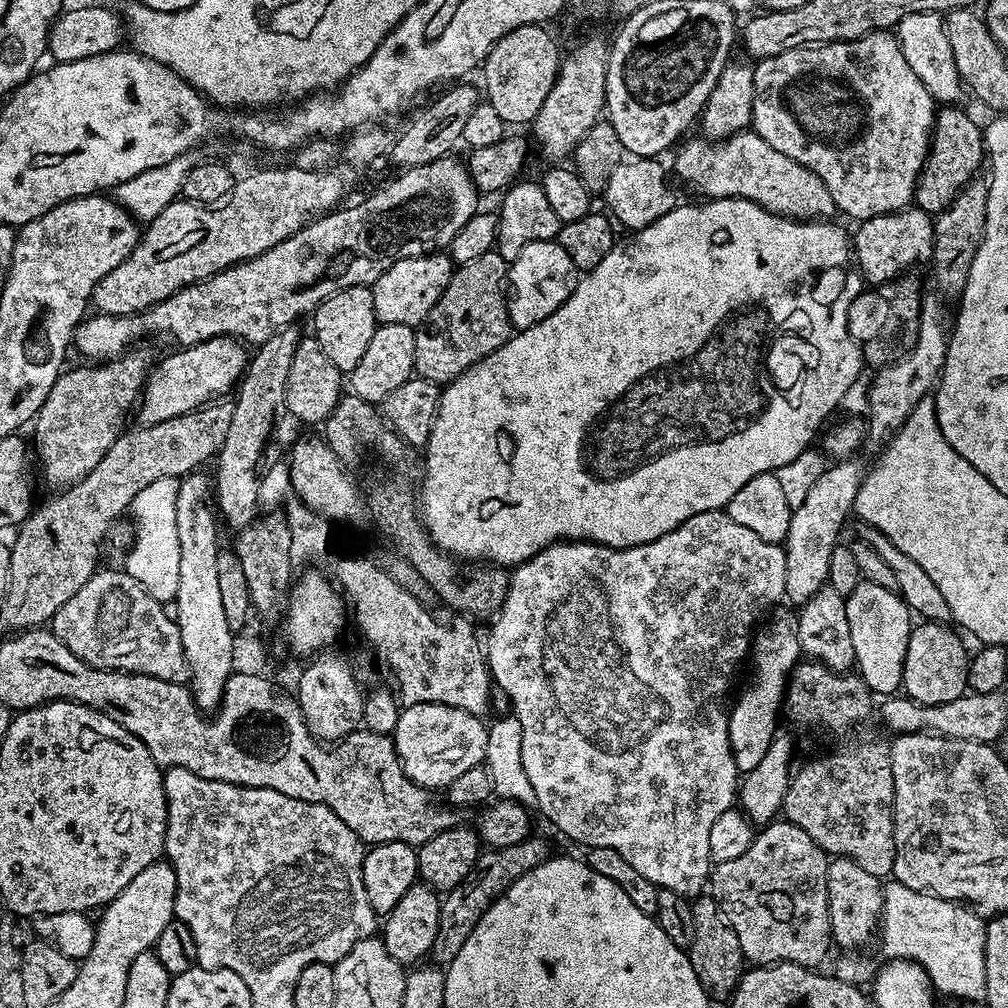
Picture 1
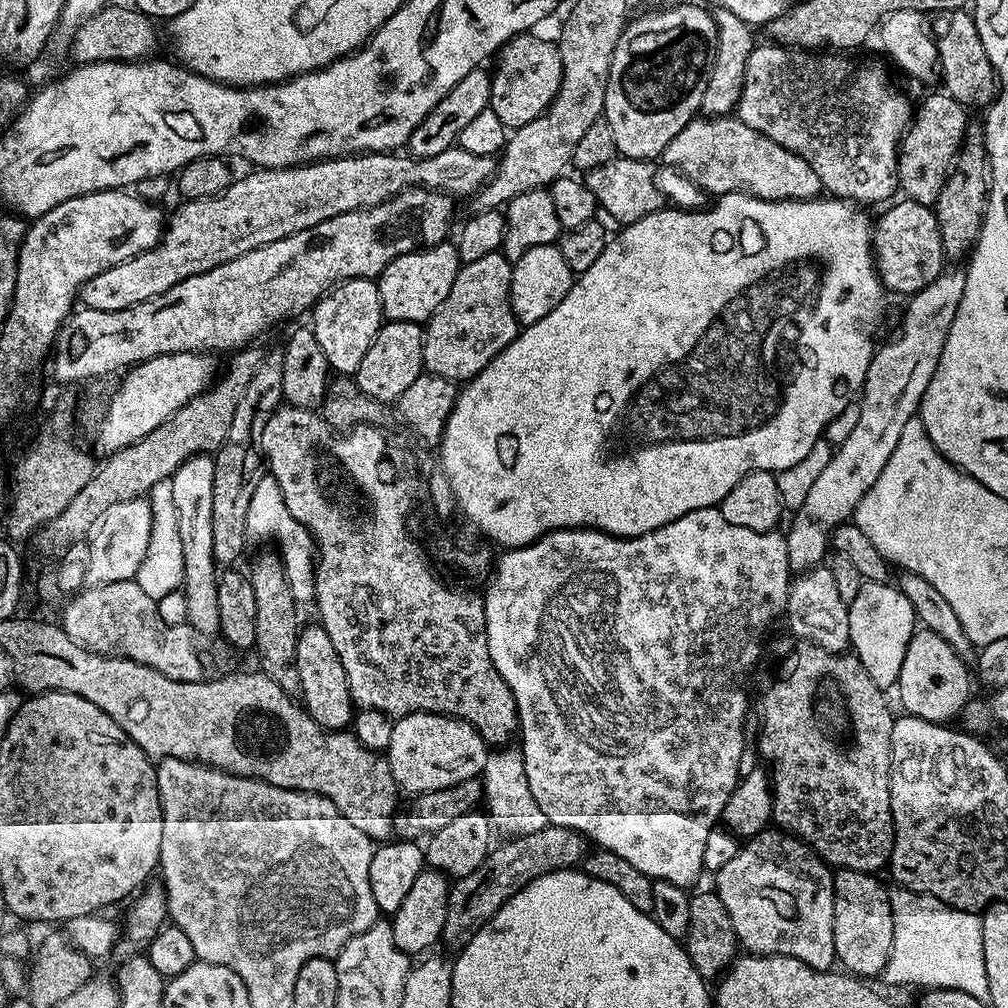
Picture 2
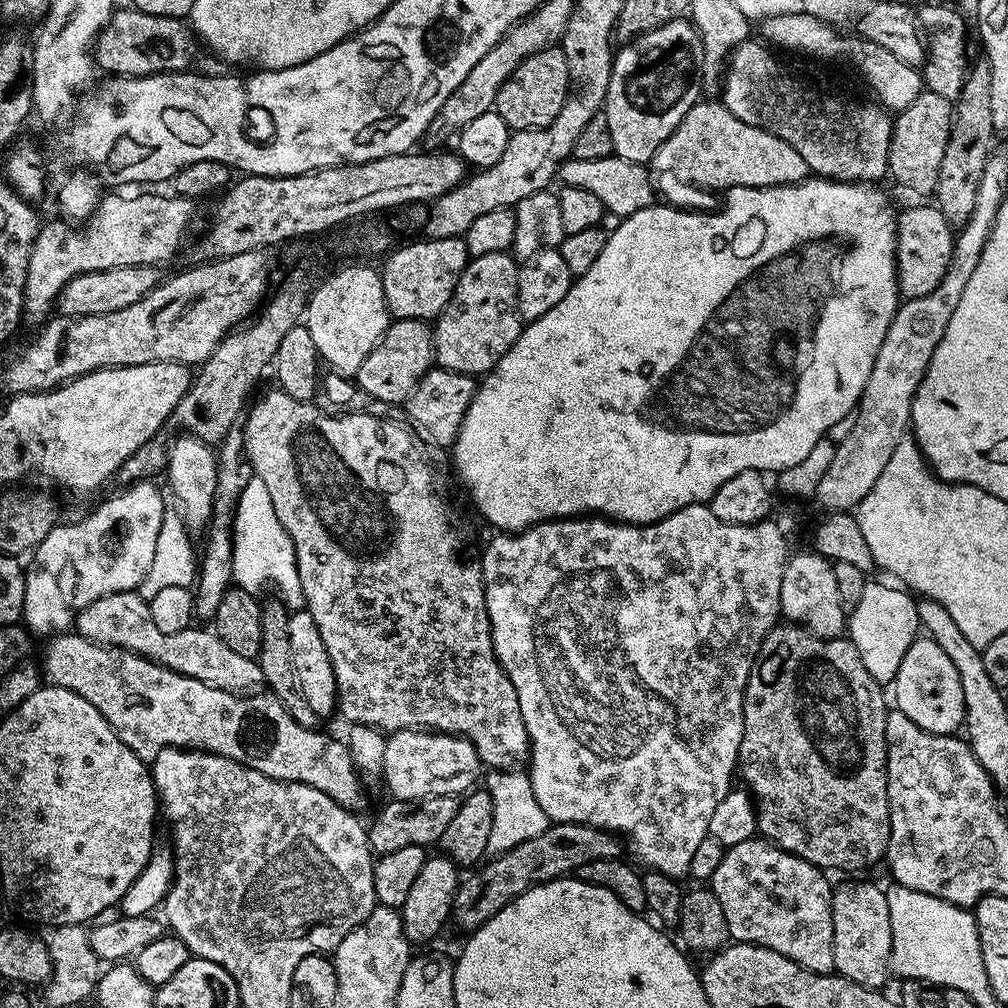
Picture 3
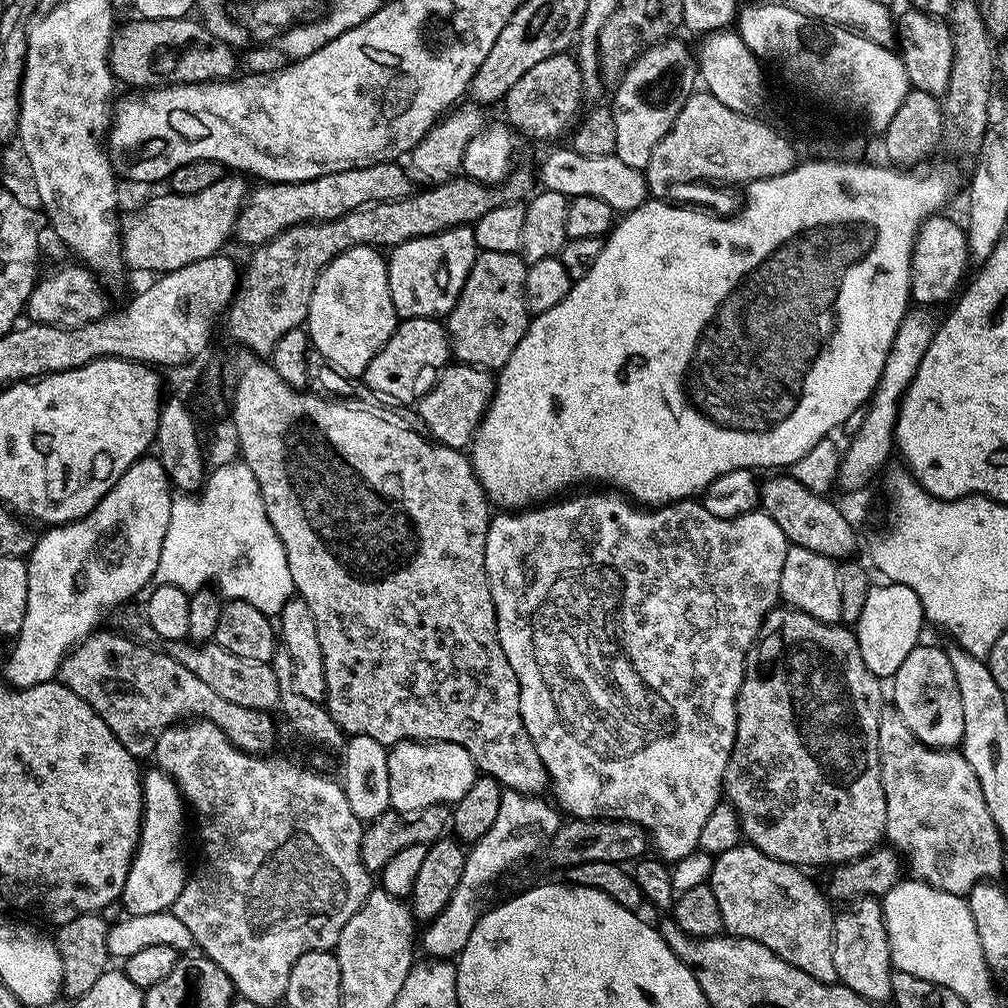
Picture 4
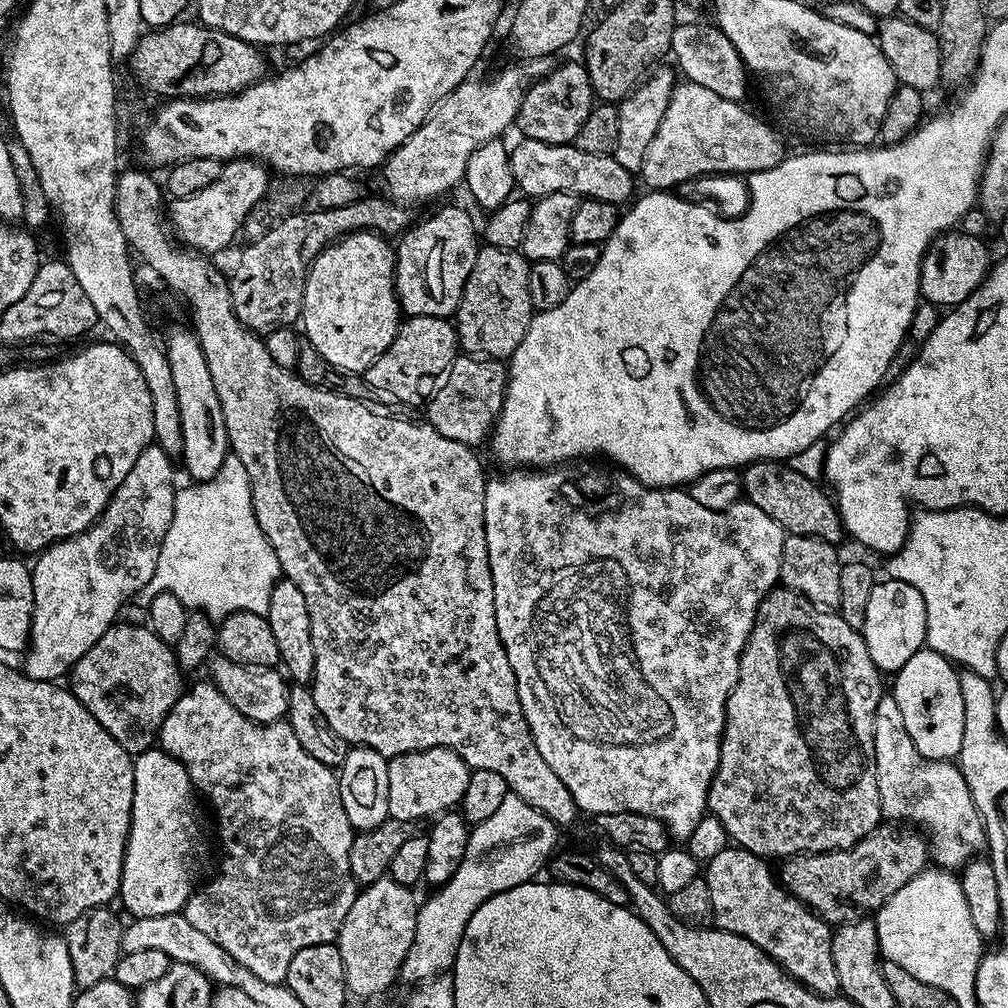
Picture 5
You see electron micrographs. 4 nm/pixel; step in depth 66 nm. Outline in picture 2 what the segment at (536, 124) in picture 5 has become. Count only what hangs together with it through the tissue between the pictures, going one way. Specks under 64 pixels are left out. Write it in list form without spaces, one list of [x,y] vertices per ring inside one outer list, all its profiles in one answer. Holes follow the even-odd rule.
[[[521,34],[513,36],[495,57],[496,69],[491,69],[492,89],[490,90],[490,107],[498,118],[502,118],[505,129],[515,130],[534,122],[543,116],[546,109],[552,105],[562,82],[562,58],[559,47],[548,40],[543,40],[536,34]]]

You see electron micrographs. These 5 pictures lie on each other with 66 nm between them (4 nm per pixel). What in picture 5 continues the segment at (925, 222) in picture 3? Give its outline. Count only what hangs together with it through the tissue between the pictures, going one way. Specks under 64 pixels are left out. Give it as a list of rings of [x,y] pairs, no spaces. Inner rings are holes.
[[[963,230],[941,232],[933,240],[922,258],[920,267],[920,295],[927,303],[937,306],[955,306],[966,302],[970,294],[988,277],[990,259],[988,248],[980,236],[975,236]]]

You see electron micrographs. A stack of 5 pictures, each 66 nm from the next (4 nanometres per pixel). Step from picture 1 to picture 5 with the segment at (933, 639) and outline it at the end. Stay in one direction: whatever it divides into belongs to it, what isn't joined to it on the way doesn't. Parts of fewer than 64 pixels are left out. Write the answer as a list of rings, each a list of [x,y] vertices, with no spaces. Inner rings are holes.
[[[930,647],[919,648],[895,673],[896,685],[890,694],[902,710],[906,733],[910,734],[918,754],[928,760],[955,761],[962,750],[962,730],[966,710],[962,710],[962,686],[957,665]]]

